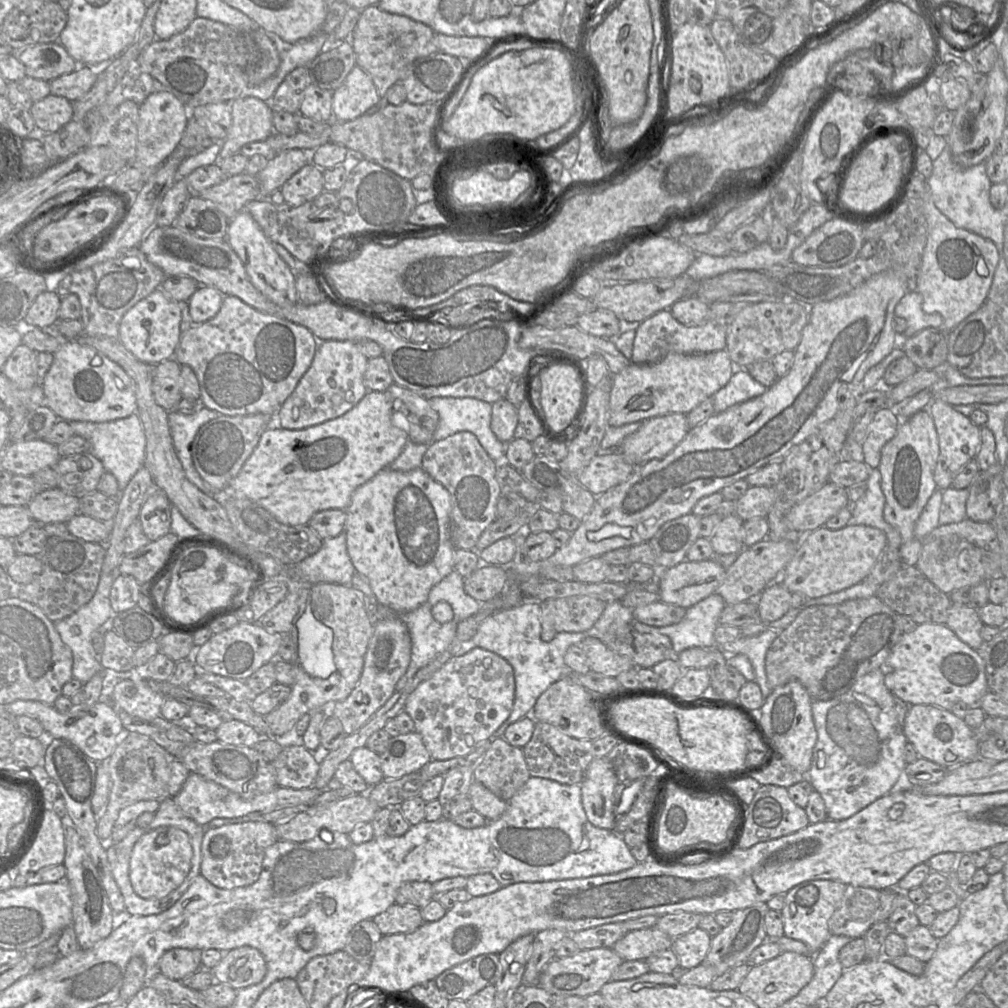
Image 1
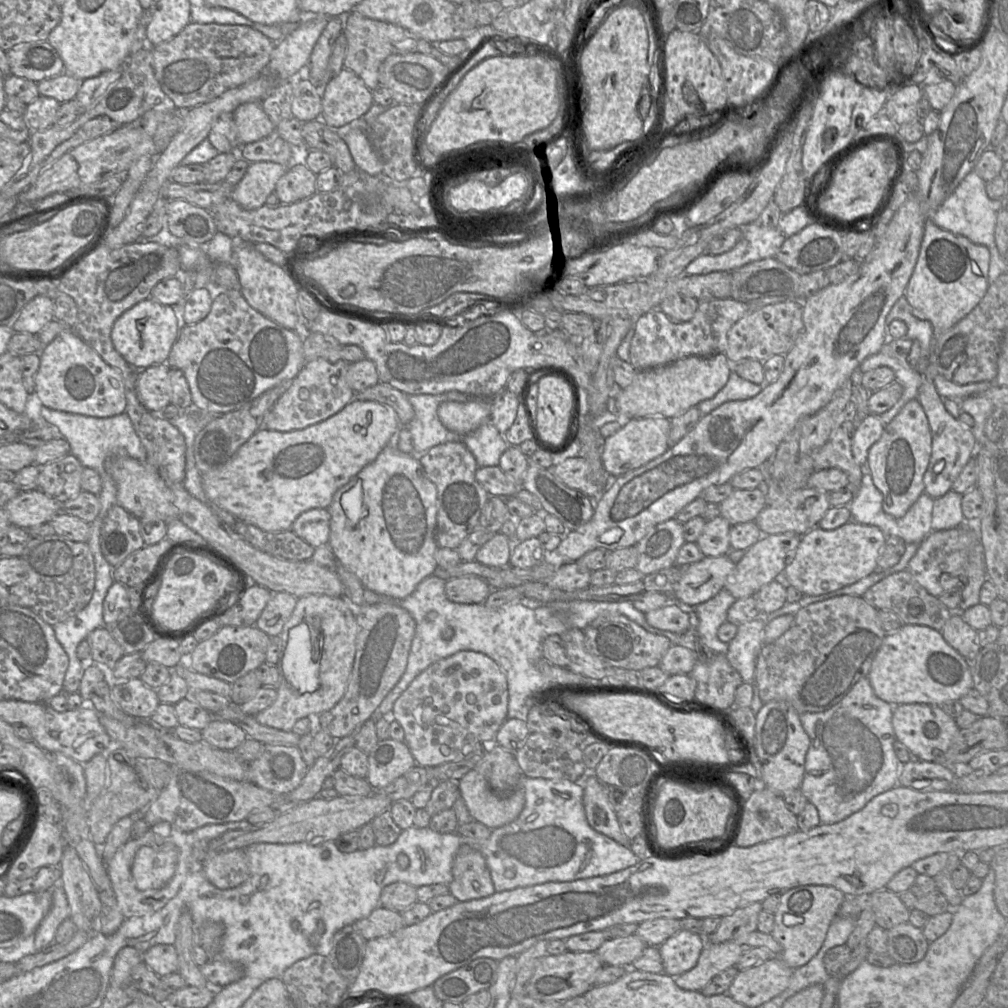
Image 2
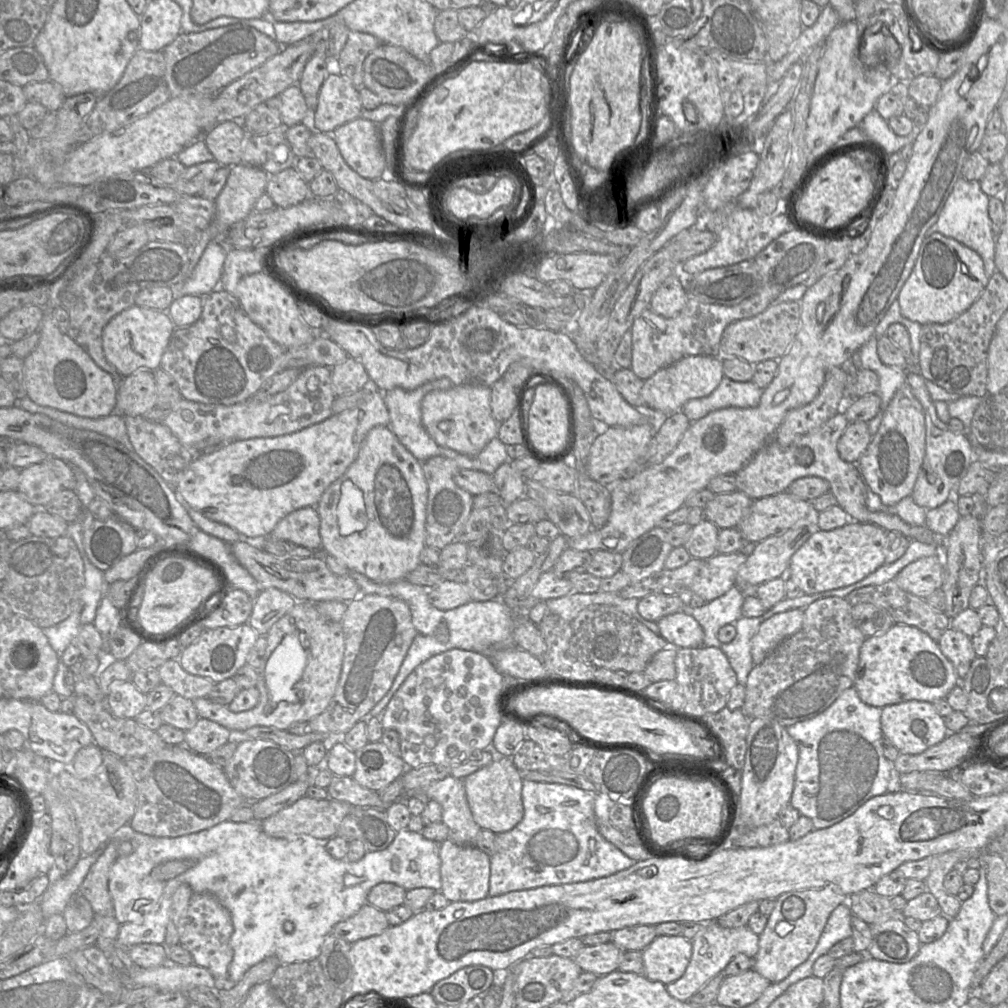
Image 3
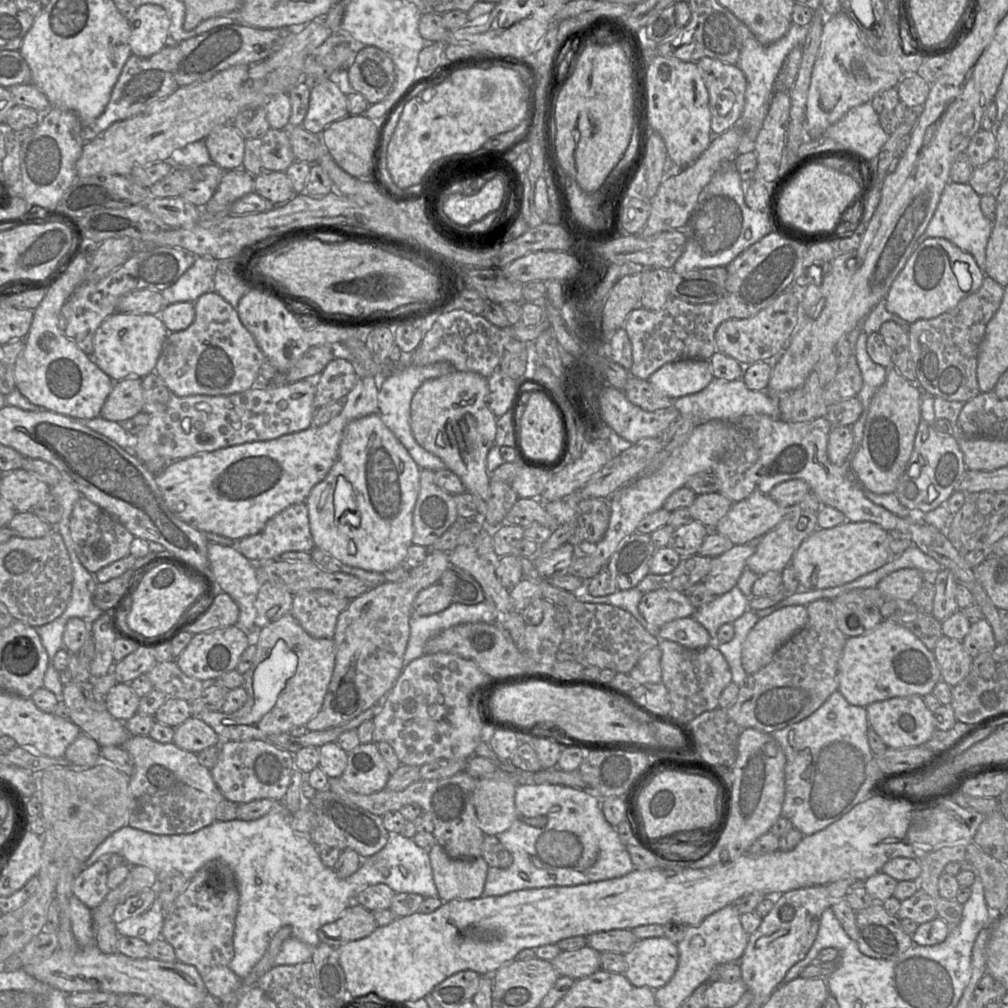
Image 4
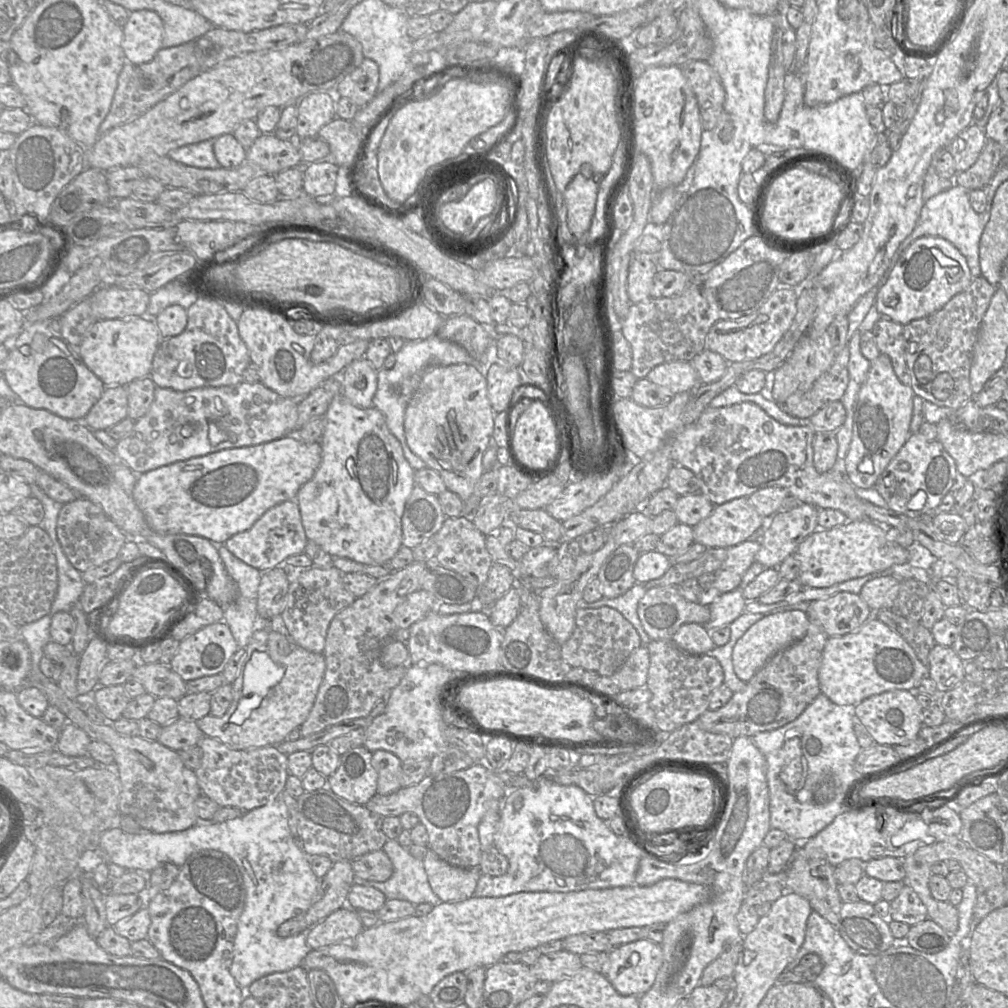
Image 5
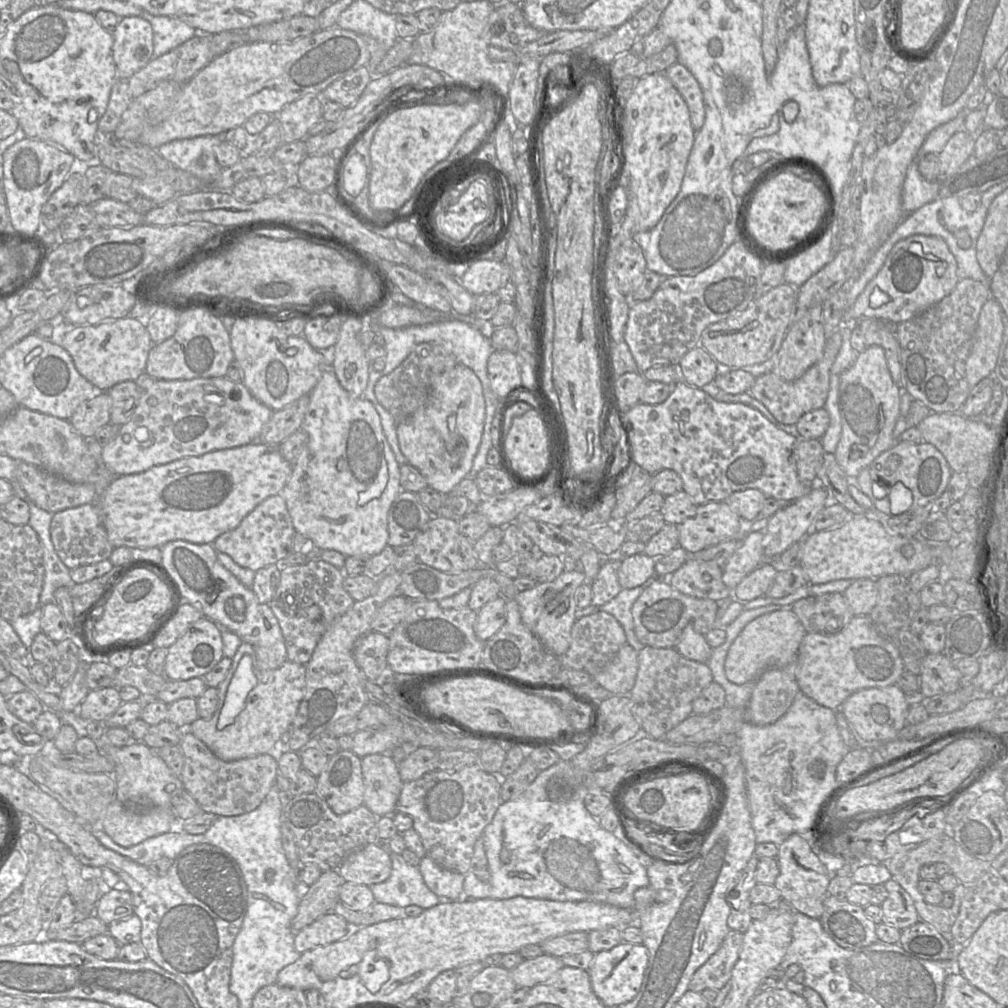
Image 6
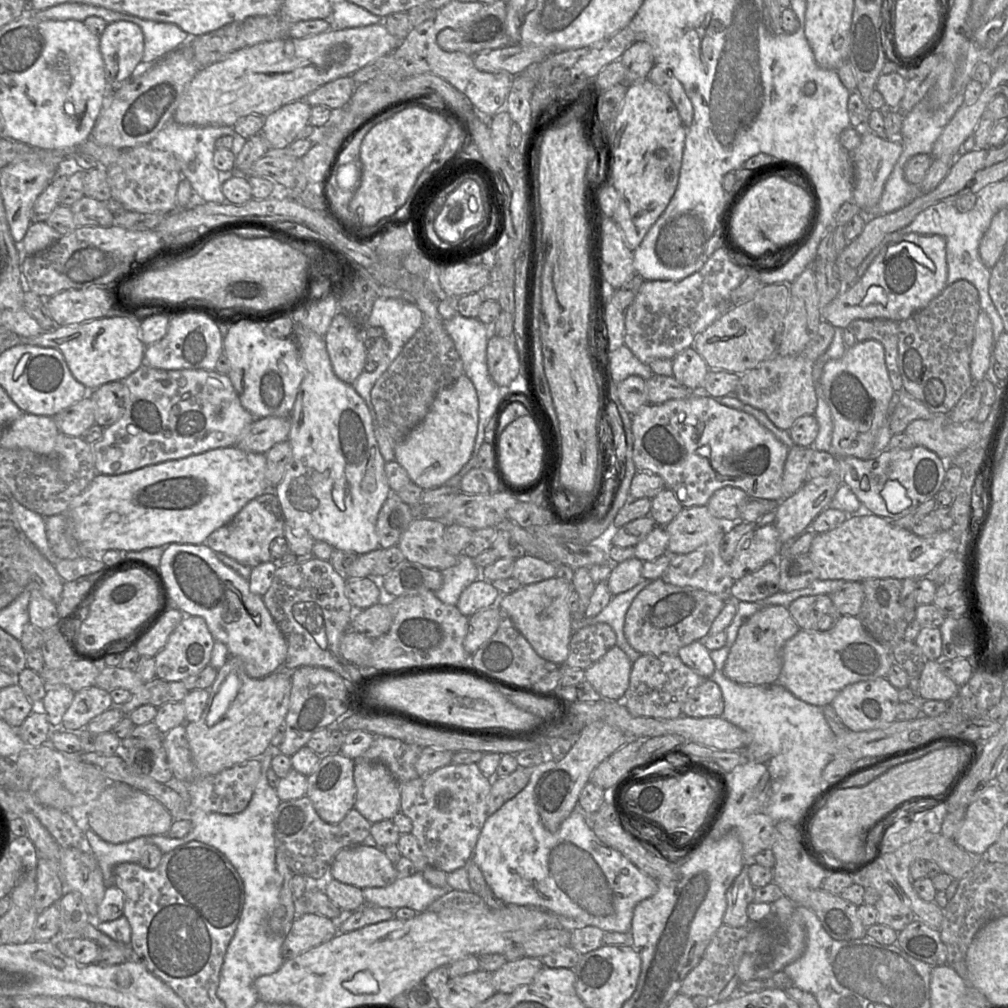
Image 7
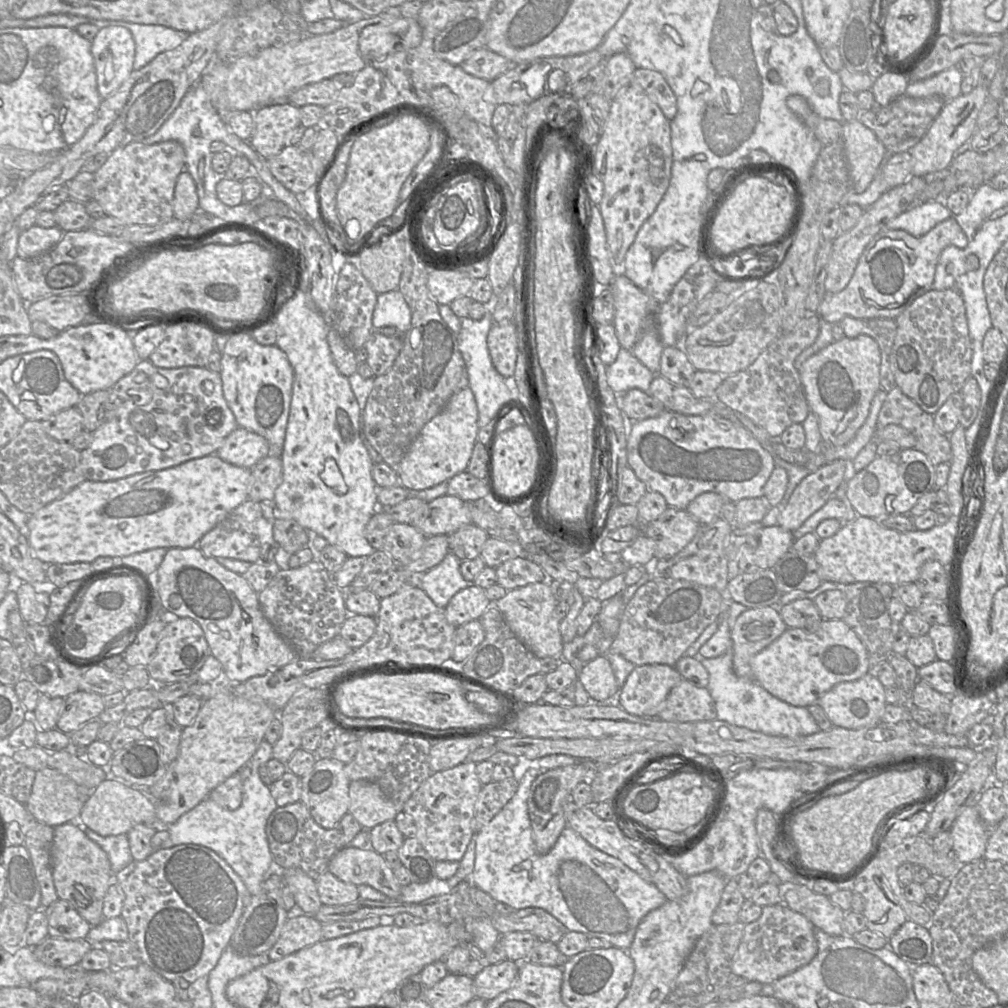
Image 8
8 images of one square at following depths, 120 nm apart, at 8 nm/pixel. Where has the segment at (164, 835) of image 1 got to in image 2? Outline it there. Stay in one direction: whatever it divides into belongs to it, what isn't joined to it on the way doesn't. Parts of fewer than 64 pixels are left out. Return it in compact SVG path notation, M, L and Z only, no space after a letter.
M142 846L131 867L135 885L140 891L161 889L173 877L178 860L177 849L157 850Z

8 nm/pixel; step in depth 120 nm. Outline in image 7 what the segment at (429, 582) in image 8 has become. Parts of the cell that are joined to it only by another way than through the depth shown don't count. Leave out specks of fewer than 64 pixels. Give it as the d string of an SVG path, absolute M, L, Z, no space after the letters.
M465 554L458 556L457 563L443 571L442 586L434 592L435 596L446 605L456 606L461 593L473 582L481 578L481 571L473 559Z

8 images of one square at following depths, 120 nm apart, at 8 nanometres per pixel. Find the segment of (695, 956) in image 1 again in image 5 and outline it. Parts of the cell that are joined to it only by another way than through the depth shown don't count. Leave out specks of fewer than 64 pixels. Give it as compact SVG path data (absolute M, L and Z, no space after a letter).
M641 939L610 950L607 968L601 974L619 994L639 997L654 984L662 962L661 945Z

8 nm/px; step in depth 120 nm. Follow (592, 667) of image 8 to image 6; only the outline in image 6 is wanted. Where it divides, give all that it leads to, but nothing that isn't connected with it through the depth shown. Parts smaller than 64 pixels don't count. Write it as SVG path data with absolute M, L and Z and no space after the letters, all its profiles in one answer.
M626 643L612 661L593 676L593 679L613 695L629 695L637 673L638 652Z

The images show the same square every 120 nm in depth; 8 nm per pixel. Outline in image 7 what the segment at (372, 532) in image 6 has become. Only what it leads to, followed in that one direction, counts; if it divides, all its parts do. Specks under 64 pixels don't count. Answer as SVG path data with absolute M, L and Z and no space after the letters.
M294 322L291 337L296 343L306 375L300 385L290 414L288 441L292 456L281 482L273 488L286 523L305 529L315 541L322 541L334 549L363 555L379 547L376 534L378 513L391 496L382 457L374 434L369 409L352 385L341 381L334 373L326 350L324 337Z

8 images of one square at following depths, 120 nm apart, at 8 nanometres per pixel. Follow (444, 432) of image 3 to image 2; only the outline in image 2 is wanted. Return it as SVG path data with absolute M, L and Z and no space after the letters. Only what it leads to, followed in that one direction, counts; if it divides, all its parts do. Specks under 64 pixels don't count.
M472 398L464 403L443 402L437 409L437 415L448 430L466 435L489 420L490 400Z

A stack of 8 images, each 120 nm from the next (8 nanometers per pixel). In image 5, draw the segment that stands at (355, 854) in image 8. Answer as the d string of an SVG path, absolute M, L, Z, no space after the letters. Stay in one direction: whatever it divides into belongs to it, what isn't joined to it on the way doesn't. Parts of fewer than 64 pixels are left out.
M383 850L367 853L351 861L355 881L385 882L393 874L393 865Z

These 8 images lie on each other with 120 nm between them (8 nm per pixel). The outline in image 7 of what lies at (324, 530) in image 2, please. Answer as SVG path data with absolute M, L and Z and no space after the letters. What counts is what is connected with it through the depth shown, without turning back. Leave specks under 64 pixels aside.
M273 490L254 498L226 525L211 533L205 541L216 553L223 553L251 568L266 562L279 562L289 553L284 537L286 524L281 505Z

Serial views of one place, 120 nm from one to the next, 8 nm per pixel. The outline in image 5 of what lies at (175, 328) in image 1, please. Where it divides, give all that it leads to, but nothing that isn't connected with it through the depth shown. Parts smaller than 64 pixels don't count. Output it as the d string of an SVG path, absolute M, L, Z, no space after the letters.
M141 316L103 319L88 329L78 351L87 367L105 386L126 386L150 375L153 358L161 340L156 323Z

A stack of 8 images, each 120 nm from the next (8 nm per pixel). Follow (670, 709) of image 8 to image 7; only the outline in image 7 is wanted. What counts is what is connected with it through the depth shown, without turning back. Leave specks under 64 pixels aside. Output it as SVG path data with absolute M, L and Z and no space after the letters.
M710 679L691 691L682 706L682 715L688 717L722 717L724 700L719 686Z

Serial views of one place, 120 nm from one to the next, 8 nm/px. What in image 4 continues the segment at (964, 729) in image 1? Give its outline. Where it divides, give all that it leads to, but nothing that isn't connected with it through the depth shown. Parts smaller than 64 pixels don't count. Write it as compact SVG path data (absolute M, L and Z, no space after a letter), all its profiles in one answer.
M921 696L893 697L870 703L865 707L869 726L880 736L889 748L917 747L929 740L936 727L933 713L927 708Z

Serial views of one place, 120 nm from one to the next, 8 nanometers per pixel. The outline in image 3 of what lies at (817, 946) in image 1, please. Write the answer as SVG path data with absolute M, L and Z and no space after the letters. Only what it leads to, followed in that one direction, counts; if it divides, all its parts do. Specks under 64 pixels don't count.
M817 888L790 891L776 899L764 931L759 935L759 949L753 969L769 980L778 983L804 963L814 951L830 914L848 897L838 889Z

